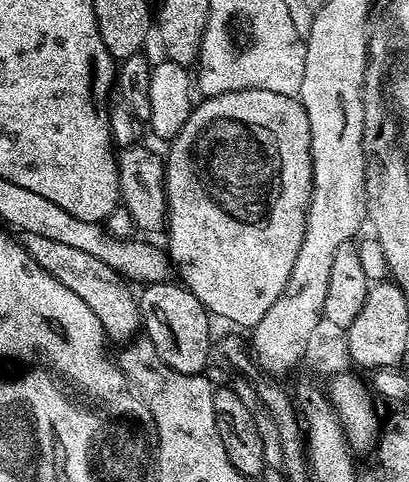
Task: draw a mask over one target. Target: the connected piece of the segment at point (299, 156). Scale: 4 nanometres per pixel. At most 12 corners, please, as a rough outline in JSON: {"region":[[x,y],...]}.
{"region":[[293,95],[196,102],[165,250],[212,316],[281,297],[311,200]]}

